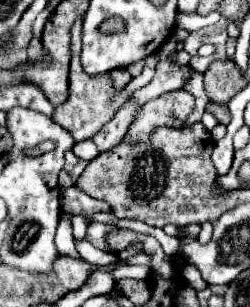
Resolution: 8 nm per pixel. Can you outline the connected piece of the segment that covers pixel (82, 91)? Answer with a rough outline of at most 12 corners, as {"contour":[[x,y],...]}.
{"contour":[[81,21],[71,29],[69,97],[53,121],[75,141],[91,139],[131,93],[154,76],[159,56],[115,89],[109,73],[79,63]]}

